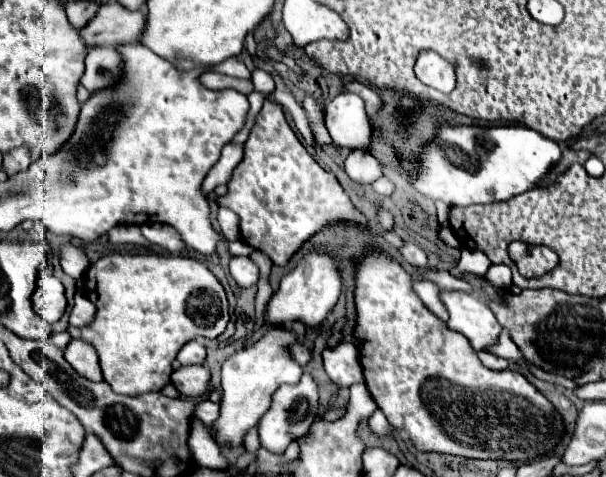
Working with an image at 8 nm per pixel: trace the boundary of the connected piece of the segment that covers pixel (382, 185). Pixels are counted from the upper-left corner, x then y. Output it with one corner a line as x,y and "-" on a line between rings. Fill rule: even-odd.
382,175
380,179
376,179
376,181
372,183
372,187
374,187
376,193
380,193
380,195
384,195
384,197
390,197
390,195
394,193
394,189
396,189
394,183
392,183
388,177
384,177
384,175

